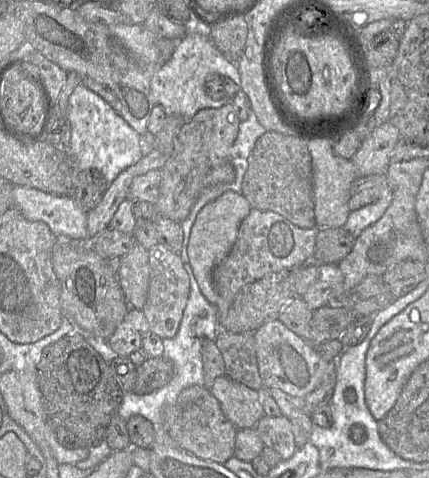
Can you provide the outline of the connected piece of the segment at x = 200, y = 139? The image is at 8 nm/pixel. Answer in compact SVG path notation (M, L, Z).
M233 103L221 108L206 108L191 119L185 119L178 135L172 156L161 169L159 199L155 206L157 218L167 218L178 223L184 221L200 194L217 184L235 179L231 148L239 132L240 119Z

